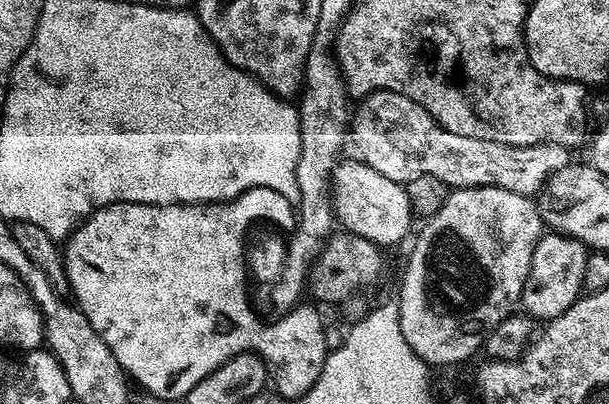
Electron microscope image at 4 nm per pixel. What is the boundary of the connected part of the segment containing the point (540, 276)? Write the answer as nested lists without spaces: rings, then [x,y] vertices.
[[[544,233],[537,249],[533,249],[533,265],[529,265],[529,277],[525,277],[522,310],[535,321],[561,317],[561,313],[565,313],[565,309],[580,298],[588,254],[589,248],[581,241],[571,239],[568,235]]]

